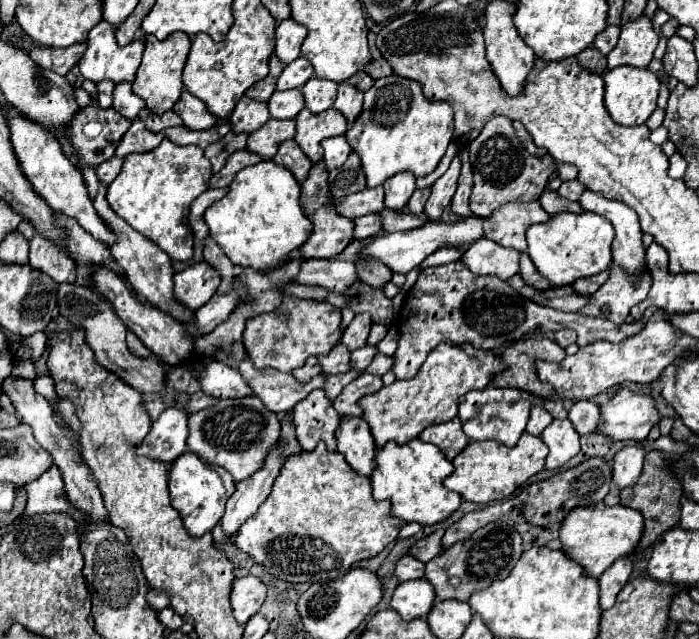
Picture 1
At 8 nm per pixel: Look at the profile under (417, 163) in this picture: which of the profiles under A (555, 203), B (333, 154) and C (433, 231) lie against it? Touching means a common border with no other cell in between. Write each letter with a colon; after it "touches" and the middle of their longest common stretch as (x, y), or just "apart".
A: apart
B: touches (348, 142)
C: apart

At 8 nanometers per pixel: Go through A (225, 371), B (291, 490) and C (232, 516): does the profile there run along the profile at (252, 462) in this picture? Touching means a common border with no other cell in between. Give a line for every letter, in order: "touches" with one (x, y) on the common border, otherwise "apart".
A: touches (235, 398)
B: apart
C: touches (261, 467)

